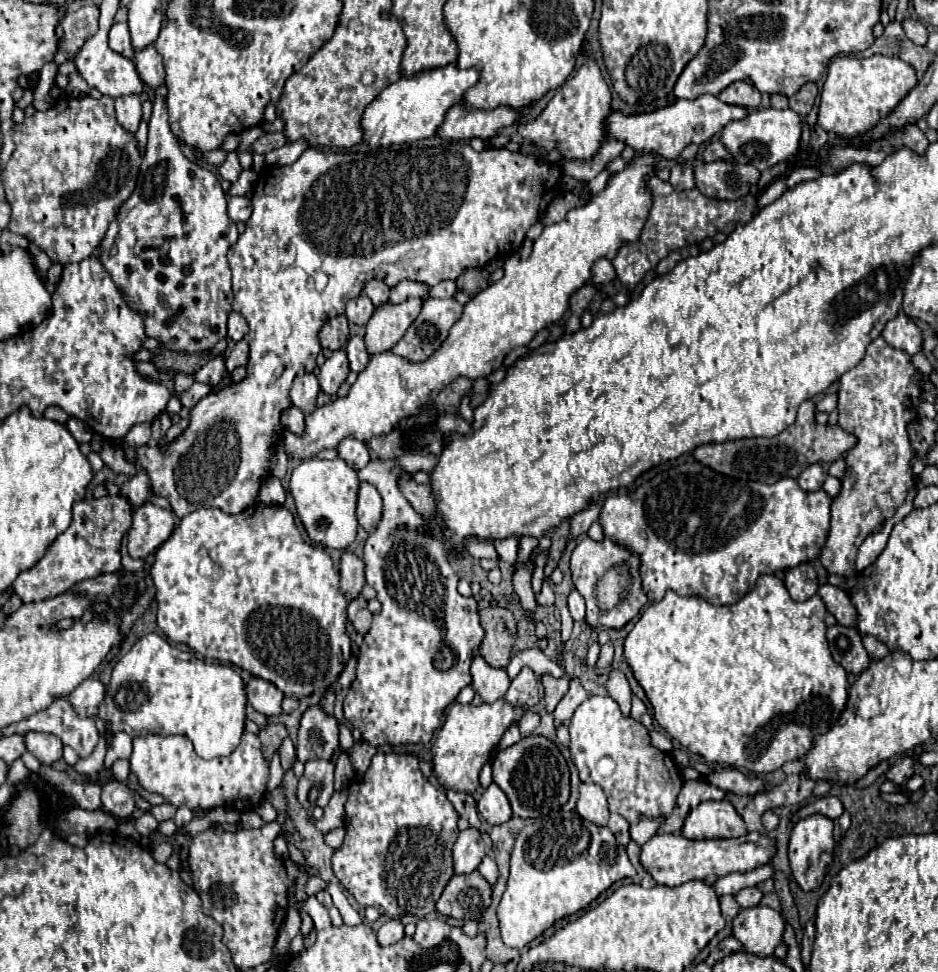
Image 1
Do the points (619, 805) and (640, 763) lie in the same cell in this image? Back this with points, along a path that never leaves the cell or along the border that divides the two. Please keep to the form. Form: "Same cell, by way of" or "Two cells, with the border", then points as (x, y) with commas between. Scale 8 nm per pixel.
Same cell, by way of (632, 761), (640, 754)

